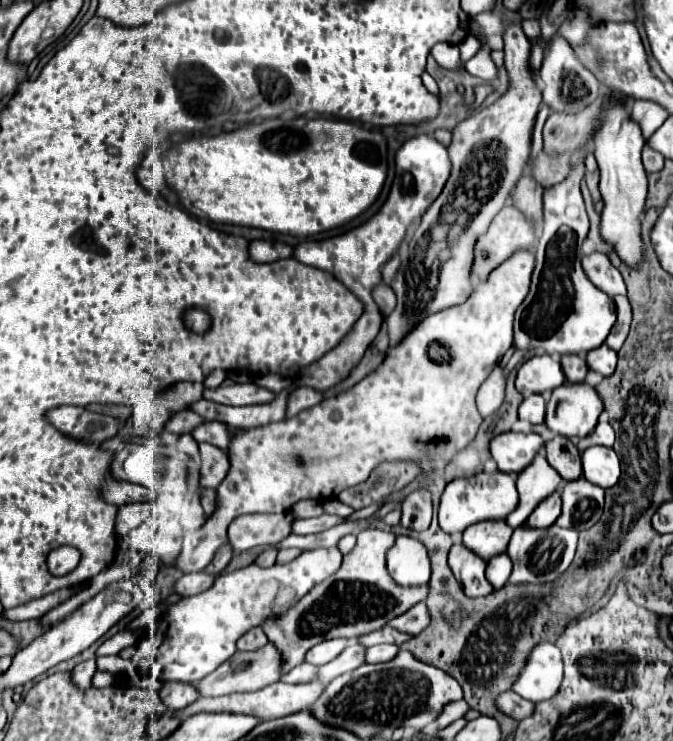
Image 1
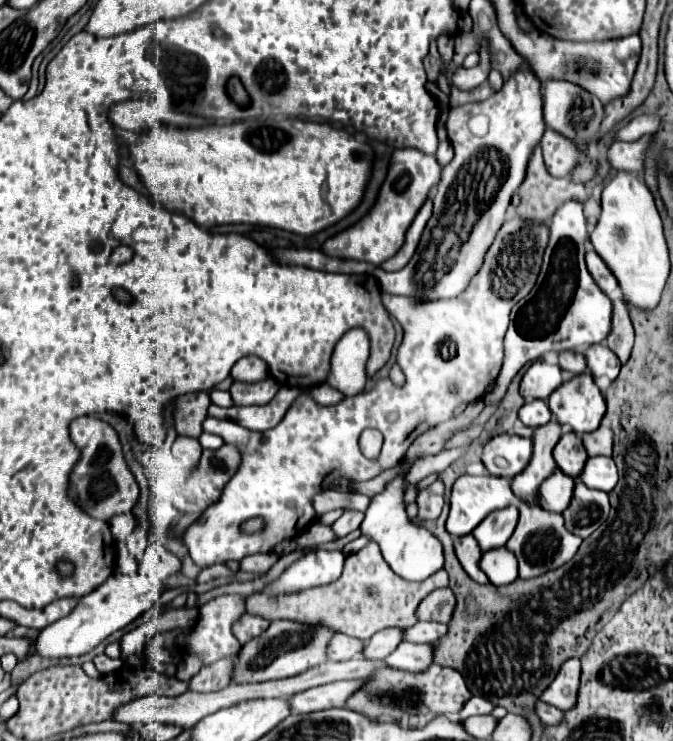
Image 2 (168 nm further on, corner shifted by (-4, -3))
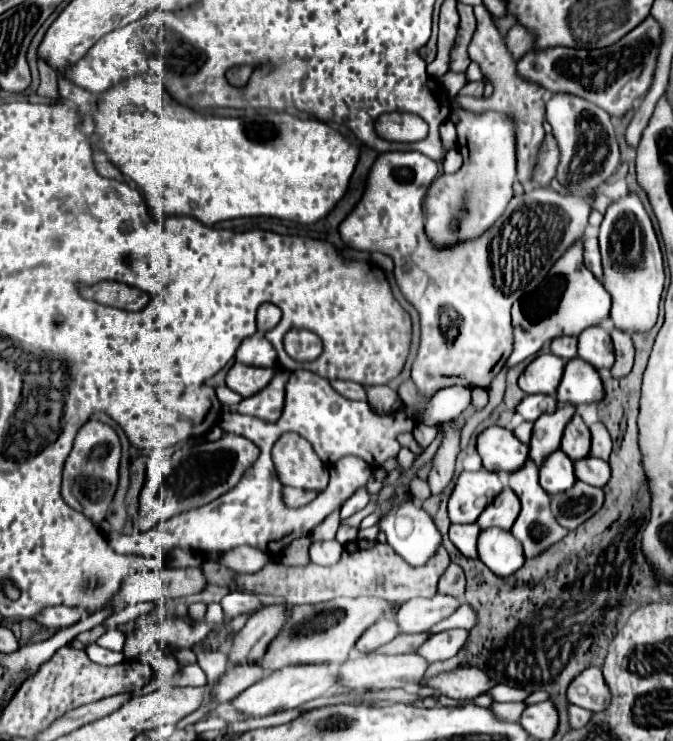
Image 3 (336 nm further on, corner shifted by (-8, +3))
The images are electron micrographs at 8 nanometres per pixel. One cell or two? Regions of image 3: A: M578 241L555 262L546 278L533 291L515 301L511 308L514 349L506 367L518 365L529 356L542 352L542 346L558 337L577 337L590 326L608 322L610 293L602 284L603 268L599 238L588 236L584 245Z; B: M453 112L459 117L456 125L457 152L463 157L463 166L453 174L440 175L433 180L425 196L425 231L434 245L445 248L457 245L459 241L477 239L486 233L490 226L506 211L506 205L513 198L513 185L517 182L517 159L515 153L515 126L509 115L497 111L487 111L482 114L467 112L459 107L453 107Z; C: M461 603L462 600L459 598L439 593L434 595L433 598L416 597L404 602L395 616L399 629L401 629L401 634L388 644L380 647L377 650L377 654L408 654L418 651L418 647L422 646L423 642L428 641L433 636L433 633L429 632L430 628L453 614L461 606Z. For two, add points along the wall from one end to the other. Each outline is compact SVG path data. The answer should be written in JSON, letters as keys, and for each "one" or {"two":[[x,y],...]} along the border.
{"A":{"two":[[583,245],[583,263],[600,281]]},"B":"one","C":{"two":[[428,631],[414,632],[401,633]]}}

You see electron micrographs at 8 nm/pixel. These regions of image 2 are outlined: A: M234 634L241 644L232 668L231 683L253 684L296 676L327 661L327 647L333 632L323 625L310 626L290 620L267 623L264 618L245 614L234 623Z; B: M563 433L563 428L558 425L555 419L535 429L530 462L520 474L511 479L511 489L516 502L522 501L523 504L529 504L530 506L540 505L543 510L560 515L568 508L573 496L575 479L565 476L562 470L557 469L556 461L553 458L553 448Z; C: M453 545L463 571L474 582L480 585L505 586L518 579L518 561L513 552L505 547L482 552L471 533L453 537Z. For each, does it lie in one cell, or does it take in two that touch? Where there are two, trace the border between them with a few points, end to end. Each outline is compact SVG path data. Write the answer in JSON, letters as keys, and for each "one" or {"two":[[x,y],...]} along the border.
{"A":{"two":[[270,623],[260,634],[250,638],[241,645]]},"B":{"two":[[556,468],[553,474],[540,486],[537,494],[539,504]]},"C":{"two":[[483,552],[479,560],[479,567],[491,583]]}}

